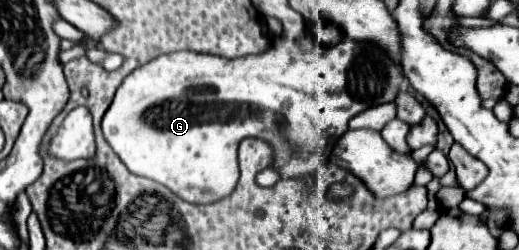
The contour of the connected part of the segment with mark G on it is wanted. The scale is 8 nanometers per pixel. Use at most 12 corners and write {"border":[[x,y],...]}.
{"border":[[372,41],[176,51],[124,79],[102,133],[184,201],[236,187],[241,137],[326,153],[394,101]]}

